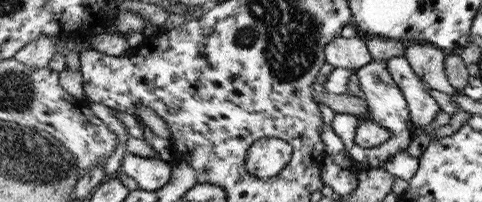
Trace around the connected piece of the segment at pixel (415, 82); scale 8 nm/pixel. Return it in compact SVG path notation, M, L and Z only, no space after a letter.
M404 55L385 59L385 62L386 70L408 103L412 126L429 126L441 111L437 101L429 94L430 87L414 73Z

